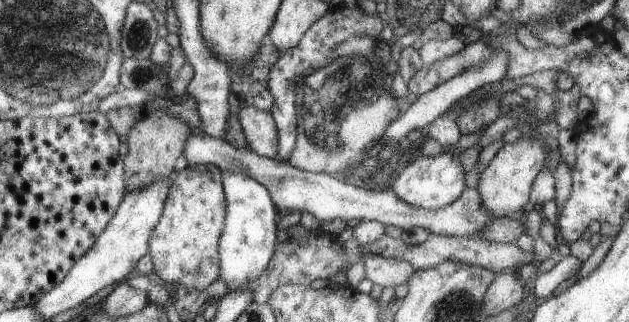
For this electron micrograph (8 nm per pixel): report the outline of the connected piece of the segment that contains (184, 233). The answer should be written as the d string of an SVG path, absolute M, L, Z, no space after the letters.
M186 164L183 169L173 171L167 190L167 199L161 215L151 230L148 239L148 253L152 263L152 272L170 287L187 287L203 291L219 277L219 257L217 244L225 217L225 196L221 183L221 170L211 164Z

